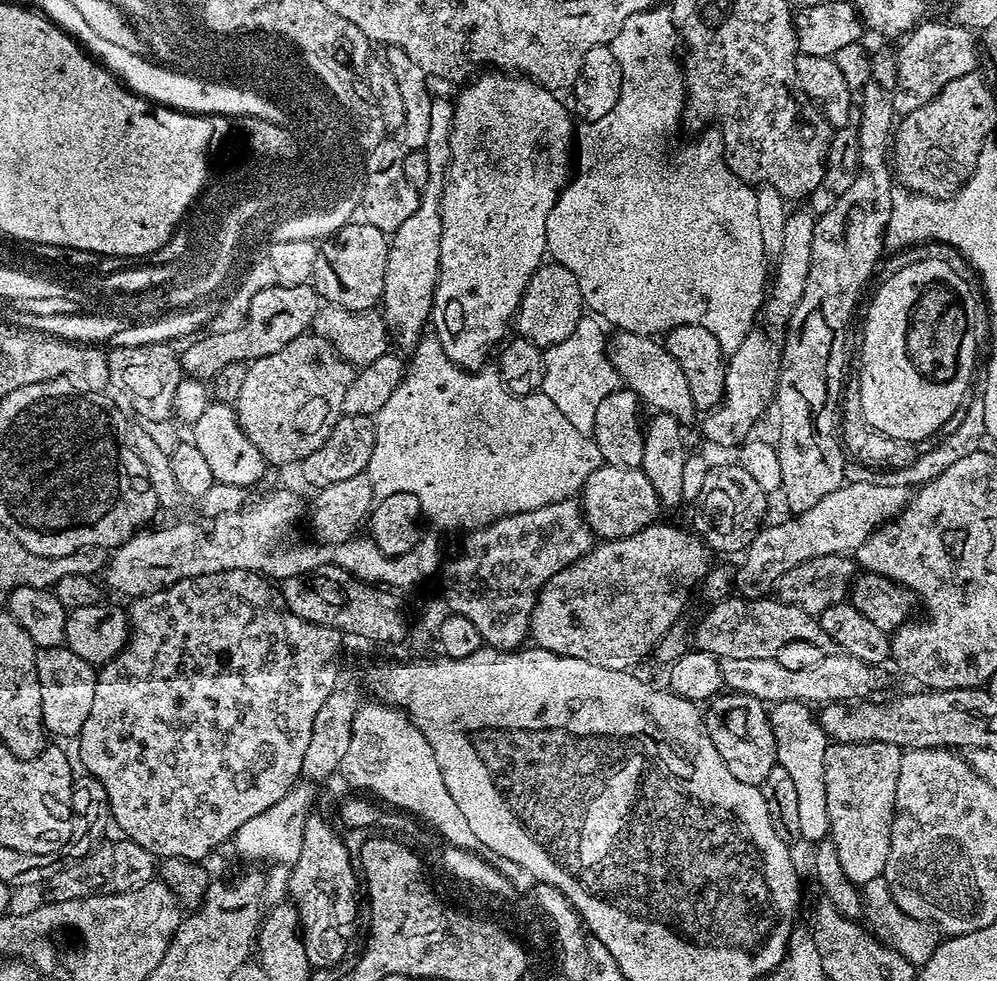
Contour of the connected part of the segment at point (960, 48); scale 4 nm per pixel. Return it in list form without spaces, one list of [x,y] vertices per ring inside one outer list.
[[[921,22],[899,41],[900,48],[896,52],[897,78],[894,81],[894,98],[892,105],[897,117],[909,116],[918,106],[926,106],[954,78],[962,78],[962,74],[977,71],[976,40],[971,31],[956,23],[928,24]]]

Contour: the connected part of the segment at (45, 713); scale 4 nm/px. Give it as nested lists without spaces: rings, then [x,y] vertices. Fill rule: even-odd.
[[[66,646],[59,648],[41,648],[36,653],[38,666],[38,686],[42,690],[42,718],[44,730],[49,737],[79,737],[82,726],[86,726],[86,717],[94,703],[94,686],[97,669],[86,663],[74,650]]]

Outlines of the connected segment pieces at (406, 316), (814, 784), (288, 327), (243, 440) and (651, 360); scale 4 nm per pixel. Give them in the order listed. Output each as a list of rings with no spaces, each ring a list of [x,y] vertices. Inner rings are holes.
[[[440,94],[433,95],[430,102],[430,138],[426,138],[426,146],[422,151],[429,162],[430,174],[426,178],[426,186],[419,189],[420,201],[418,210],[398,226],[398,230],[391,233],[388,245],[388,257],[386,258],[386,278],[384,279],[384,295],[382,297],[382,315],[384,325],[388,328],[391,343],[405,350],[416,347],[420,337],[425,335],[430,324],[432,303],[434,302],[434,290],[440,277],[440,243],[442,242],[442,218],[440,217],[440,199],[444,193],[446,177],[448,175],[448,162],[450,154],[450,130],[454,122],[454,104]]]
[[[782,702],[770,708],[774,730],[776,762],[787,770],[798,794],[798,830],[800,840],[819,842],[828,836],[830,814],[826,814],[826,750],[830,747],[828,736],[816,719],[813,709],[802,702]]]
[[[276,283],[266,290],[258,290],[248,307],[248,317],[238,330],[212,332],[193,344],[188,344],[179,353],[180,367],[189,377],[211,378],[222,370],[222,366],[230,366],[234,362],[248,364],[258,358],[266,358],[266,354],[274,354],[282,350],[282,346],[294,342],[294,338],[305,335],[314,322],[314,314],[318,314],[322,297],[311,283],[298,286],[286,286]]]
[[[219,402],[209,403],[205,413],[192,425],[190,425],[191,443],[198,446],[207,465],[210,466],[210,474],[214,474],[216,483],[229,484],[239,488],[249,489],[250,484],[256,484],[264,476],[266,461],[258,446],[246,438],[246,434],[240,429],[240,423],[236,421],[236,410],[233,405]]]
[[[613,331],[608,340],[608,357],[625,389],[633,391],[645,405],[648,403],[652,410],[665,412],[675,420],[687,422],[694,416],[694,409],[686,374],[682,374],[682,366],[674,362],[667,347],[656,340],[659,339],[633,332]]]

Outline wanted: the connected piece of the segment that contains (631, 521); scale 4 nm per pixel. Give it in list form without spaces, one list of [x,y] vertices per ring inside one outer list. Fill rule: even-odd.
[[[601,463],[590,478],[586,478],[582,489],[582,507],[586,522],[592,528],[593,537],[601,541],[621,540],[638,534],[662,512],[660,499],[654,494],[654,486],[640,468],[619,468]]]

